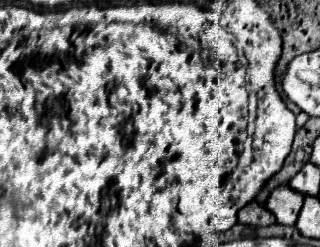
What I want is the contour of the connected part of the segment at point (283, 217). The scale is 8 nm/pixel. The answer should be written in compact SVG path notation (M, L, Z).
M282 184L270 192L270 196L266 200L266 208L270 212L274 212L274 216L280 224L292 226L298 218L302 202L304 202L304 196L300 196L300 192L292 192L292 188L288 184Z

